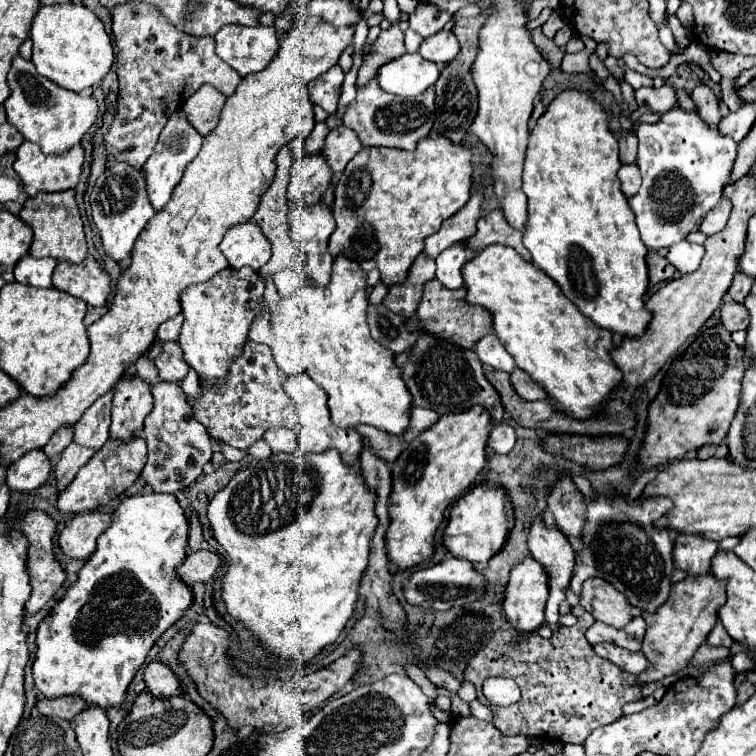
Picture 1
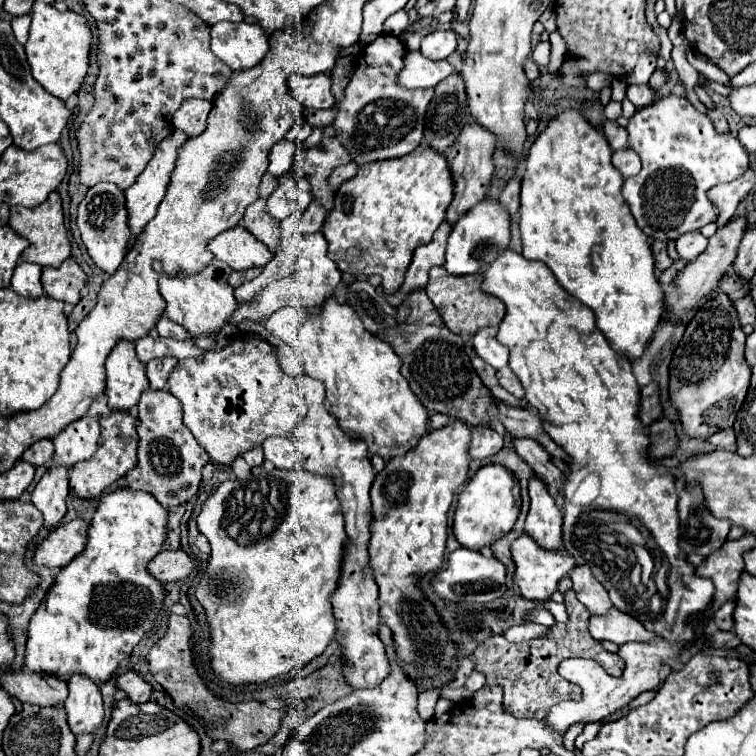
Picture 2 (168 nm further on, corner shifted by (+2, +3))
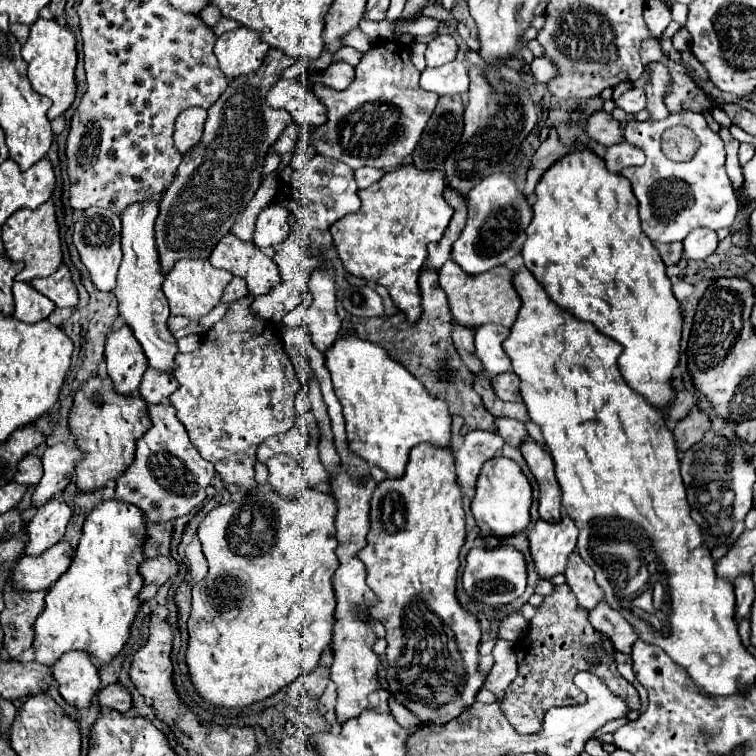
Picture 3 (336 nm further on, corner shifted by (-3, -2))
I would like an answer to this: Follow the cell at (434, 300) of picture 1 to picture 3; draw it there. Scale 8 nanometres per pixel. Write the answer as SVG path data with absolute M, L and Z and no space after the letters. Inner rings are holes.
M448 260L438 270L438 274L440 274L440 286L444 288L444 292L448 296L452 316L458 324L468 326L468 328L478 328L482 324L492 322L492 324L502 324L502 326L510 328L516 322L522 300L512 286L514 272L508 270L506 266L494 268L492 272L470 276L470 274L464 274L460 270L460 266L456 266L452 260Z

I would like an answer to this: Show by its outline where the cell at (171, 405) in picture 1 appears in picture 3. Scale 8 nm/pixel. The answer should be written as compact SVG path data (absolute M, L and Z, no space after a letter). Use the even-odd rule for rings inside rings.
M170 402L148 406L148 414L152 428L136 442L134 462L116 480L114 500L138 506L144 512L146 522L156 524L186 516L200 506L216 470L200 456L196 446L192 446L182 422L176 418L176 408Z

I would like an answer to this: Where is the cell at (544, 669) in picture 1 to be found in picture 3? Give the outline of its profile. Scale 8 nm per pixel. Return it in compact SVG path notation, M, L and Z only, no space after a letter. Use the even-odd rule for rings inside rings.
M562 584L544 598L536 616L530 620L528 638L524 640L524 652L518 662L518 676L506 688L506 696L500 704L510 726L518 734L538 734L544 714L550 708L584 704L586 694L576 690L572 680L580 670L604 670L604 680L622 680L622 684L628 684L616 670L612 640L594 630L588 622L588 612L578 606L568 584Z

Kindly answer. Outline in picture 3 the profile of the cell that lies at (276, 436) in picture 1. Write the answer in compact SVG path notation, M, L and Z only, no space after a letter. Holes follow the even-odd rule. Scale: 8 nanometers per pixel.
M278 454L266 466L270 470L270 478L268 478L270 486L282 498L292 500L292 498L300 496L300 492L306 490L302 468L298 466L298 462L294 458Z

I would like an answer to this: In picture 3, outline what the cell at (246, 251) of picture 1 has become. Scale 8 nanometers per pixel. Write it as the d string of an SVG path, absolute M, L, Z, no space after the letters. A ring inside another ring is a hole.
M226 234L210 254L214 268L228 270L232 276L244 278L250 296L270 294L274 286L280 284L278 266L270 256L252 242L238 240L232 234Z

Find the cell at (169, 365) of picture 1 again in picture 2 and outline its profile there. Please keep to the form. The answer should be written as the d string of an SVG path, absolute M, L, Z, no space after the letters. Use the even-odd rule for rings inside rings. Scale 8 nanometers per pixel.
M159 357L147 363L147 377L151 383L151 389L167 389L169 373L173 373L175 365L179 361L175 357Z

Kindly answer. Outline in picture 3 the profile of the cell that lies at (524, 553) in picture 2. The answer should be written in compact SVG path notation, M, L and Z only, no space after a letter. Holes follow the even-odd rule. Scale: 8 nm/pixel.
M562 516L558 522L546 522L540 518L528 532L528 538L536 570L540 578L548 580L564 572L568 556L576 548L578 530L568 516Z

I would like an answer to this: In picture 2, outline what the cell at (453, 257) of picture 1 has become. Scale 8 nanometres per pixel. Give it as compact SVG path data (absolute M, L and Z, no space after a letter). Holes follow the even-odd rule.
M483 199L475 209L467 213L467 217L461 217L459 223L453 227L449 239L447 239L447 261L445 269L447 273L459 277L459 275L469 275L483 271L495 257L499 249L507 249L511 239L511 219L505 209L497 203L497 199Z

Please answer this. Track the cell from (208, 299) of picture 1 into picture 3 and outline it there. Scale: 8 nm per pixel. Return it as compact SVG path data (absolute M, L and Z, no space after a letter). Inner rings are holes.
M182 258L166 274L166 278L162 282L162 292L170 304L170 314L180 314L190 320L198 320L218 304L218 300L230 280L232 280L232 274L214 268L208 258L204 258L204 260L192 260L192 258L184 260Z

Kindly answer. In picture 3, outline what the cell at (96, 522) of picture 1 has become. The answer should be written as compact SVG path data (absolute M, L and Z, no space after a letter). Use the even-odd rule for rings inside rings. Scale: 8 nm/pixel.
M58 542L56 546L48 548L42 556L22 556L20 562L14 566L12 584L20 590L48 590L70 566L72 548L68 542Z

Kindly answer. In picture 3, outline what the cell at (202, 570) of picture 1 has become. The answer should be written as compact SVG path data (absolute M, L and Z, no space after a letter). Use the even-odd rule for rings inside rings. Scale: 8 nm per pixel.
M156 556L156 558L144 560L138 570L140 570L140 576L142 576L142 580L144 580L144 586L142 586L140 594L138 594L138 598L140 598L142 602L146 602L146 600L150 600L152 596L156 596L158 588L160 588L164 582L168 582L170 578L176 576L176 572L178 572L178 562L176 562L174 558L170 558L170 556L168 556L168 558L166 558L166 556Z

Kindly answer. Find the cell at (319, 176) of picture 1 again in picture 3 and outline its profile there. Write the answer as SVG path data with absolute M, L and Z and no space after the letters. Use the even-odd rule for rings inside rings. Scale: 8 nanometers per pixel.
M270 204L268 208L264 208L256 218L256 228L254 228L252 242L260 250L284 242L288 232L290 232L288 216L290 216L290 212L280 204Z

